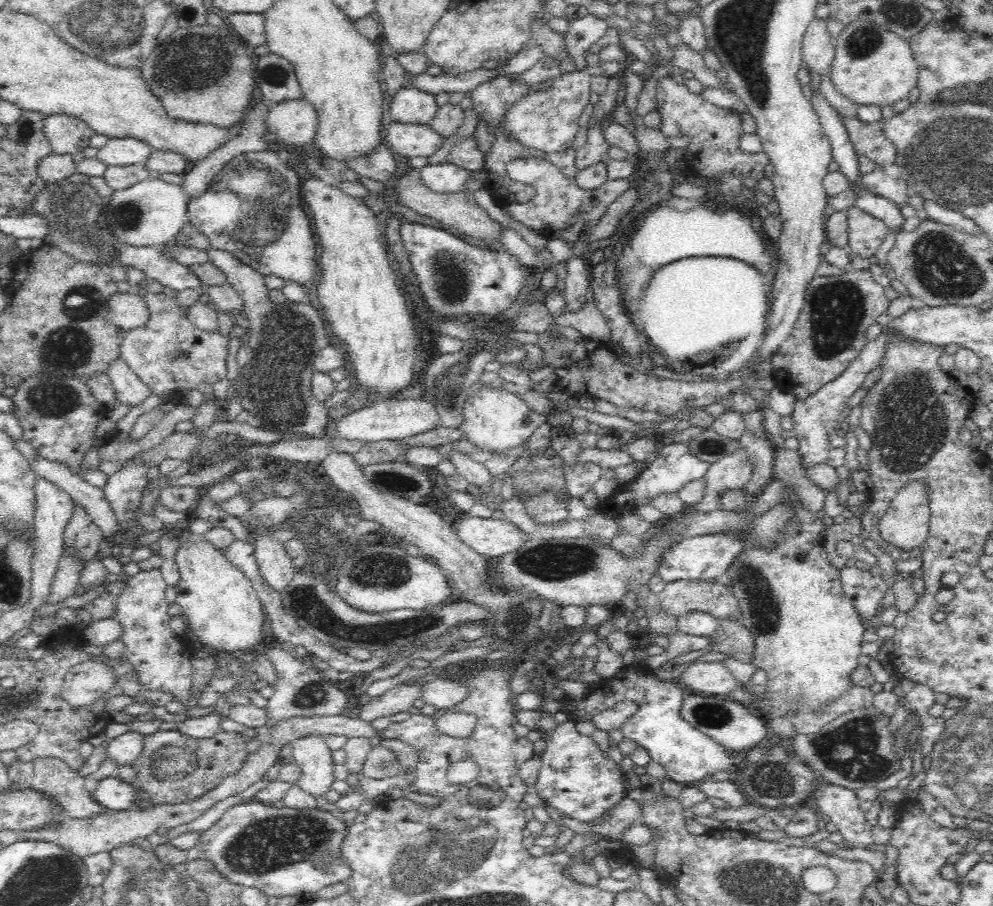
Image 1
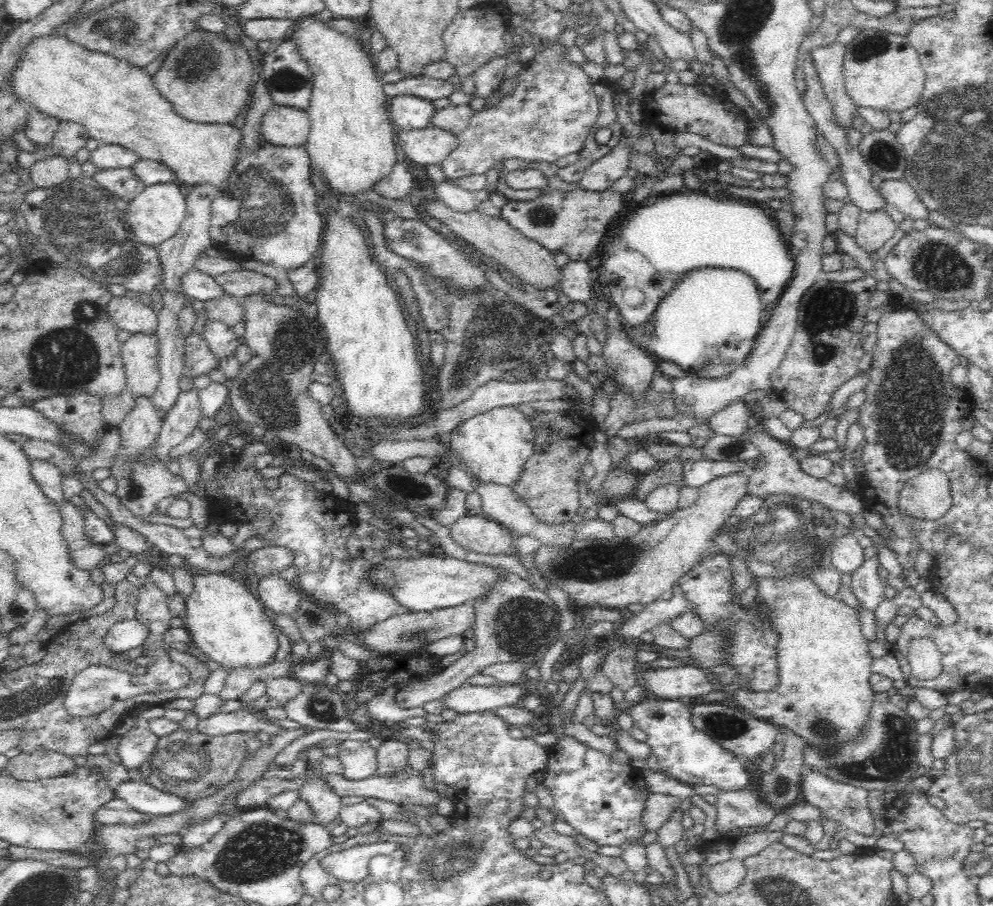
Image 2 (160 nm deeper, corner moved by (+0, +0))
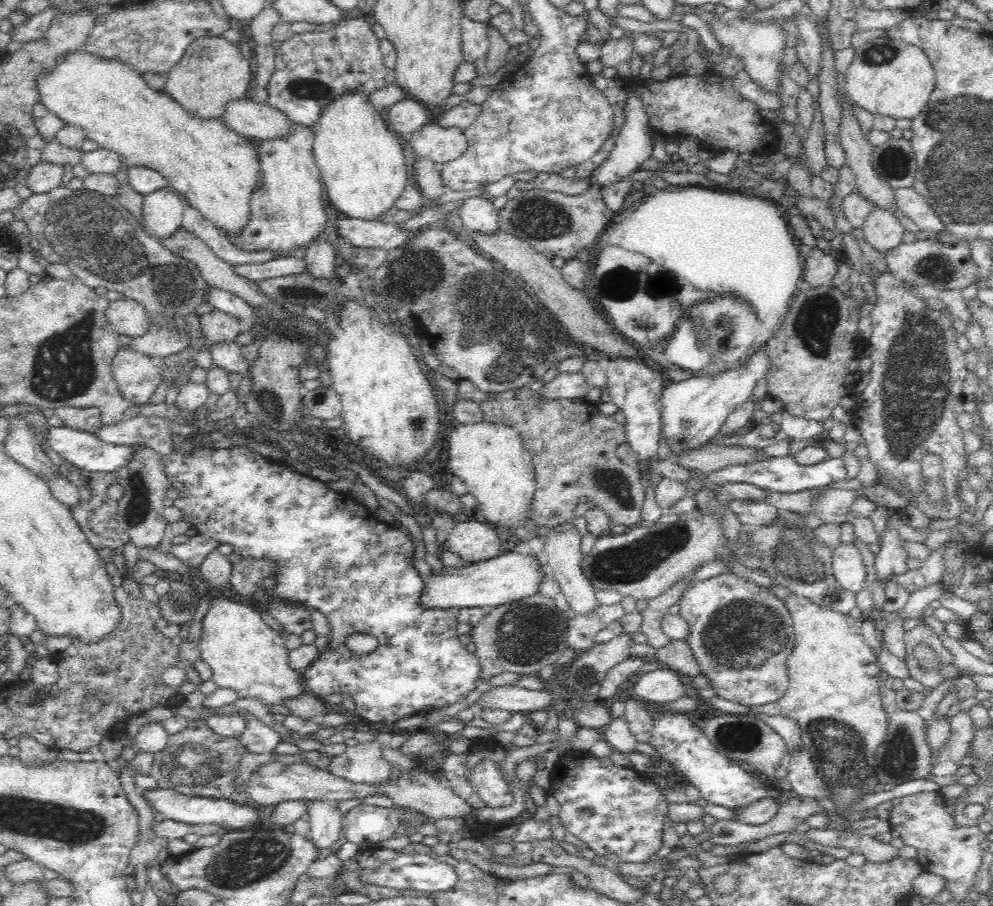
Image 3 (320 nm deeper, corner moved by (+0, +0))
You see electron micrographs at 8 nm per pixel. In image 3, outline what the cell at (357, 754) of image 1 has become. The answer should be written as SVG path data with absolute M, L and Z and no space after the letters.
M381 732L374 742L346 746L344 752L331 757L328 770L343 780L353 784L382 784L390 778L390 764L383 757L381 746L394 745L399 747L409 734L406 732Z

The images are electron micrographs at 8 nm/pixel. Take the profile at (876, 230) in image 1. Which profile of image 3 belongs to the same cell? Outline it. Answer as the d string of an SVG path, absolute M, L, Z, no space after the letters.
M872 208L861 226L864 240L883 254L902 242L904 229L894 215L888 209Z

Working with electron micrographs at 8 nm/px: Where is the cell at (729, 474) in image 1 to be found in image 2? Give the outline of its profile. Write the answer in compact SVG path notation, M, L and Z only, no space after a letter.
M744 471L713 477L697 488L699 497L692 506L676 509L668 518L644 525L632 538L614 536L608 540L572 539L567 547L550 547L540 543L540 546L536 547L536 552L530 554L527 560L522 559L522 562L528 569L533 567L537 570L548 585L563 590L576 609L598 606L622 610L629 604L650 604L660 598L665 591L670 591L680 580L680 576L684 576L702 556L722 551L713 544L712 537L719 531L720 525L733 515L737 502L746 496L748 478L749 475Z

